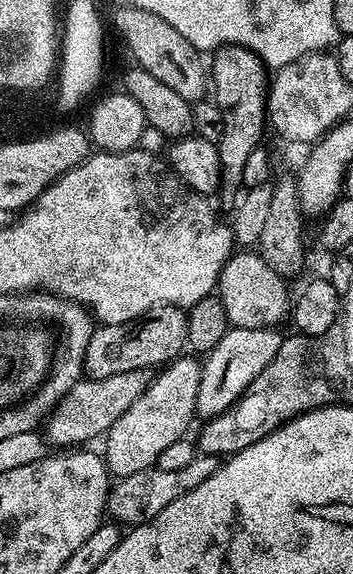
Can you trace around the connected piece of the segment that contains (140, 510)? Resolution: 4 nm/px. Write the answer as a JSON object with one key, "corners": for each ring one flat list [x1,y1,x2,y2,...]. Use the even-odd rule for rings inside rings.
{"corners":[[204,453,195,455,192,463,177,471,160,471,155,467,140,471,136,475,119,477,113,482,110,497,106,501,106,513,114,516,115,518,111,518,122,527,133,527,152,521,156,515,160,515,160,511,164,511,164,507,168,507,168,503,176,503,180,495,196,491,196,487,200,487,204,479,217,471,219,464,219,458]]}

